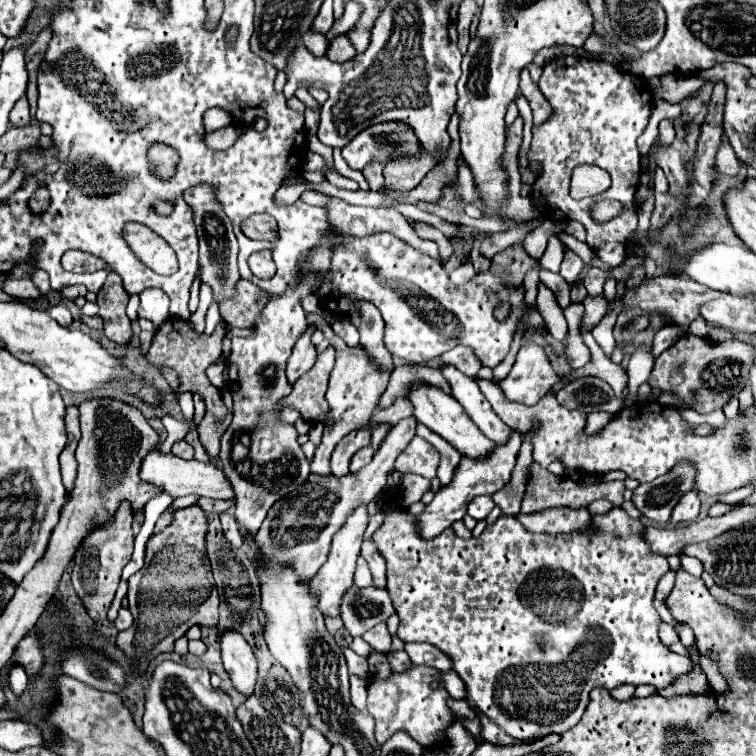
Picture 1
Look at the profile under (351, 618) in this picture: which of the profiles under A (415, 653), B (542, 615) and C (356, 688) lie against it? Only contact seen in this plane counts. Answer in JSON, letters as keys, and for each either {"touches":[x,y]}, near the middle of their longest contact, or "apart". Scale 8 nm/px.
{"A":"apart","B":{"touches":[391,600]},"C":"apart"}

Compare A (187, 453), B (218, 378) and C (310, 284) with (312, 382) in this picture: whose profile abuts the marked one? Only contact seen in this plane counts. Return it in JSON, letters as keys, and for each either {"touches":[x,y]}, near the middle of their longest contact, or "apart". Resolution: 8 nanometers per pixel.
{"A":"apart","B":"apart","C":{"touches":[285,397]}}

